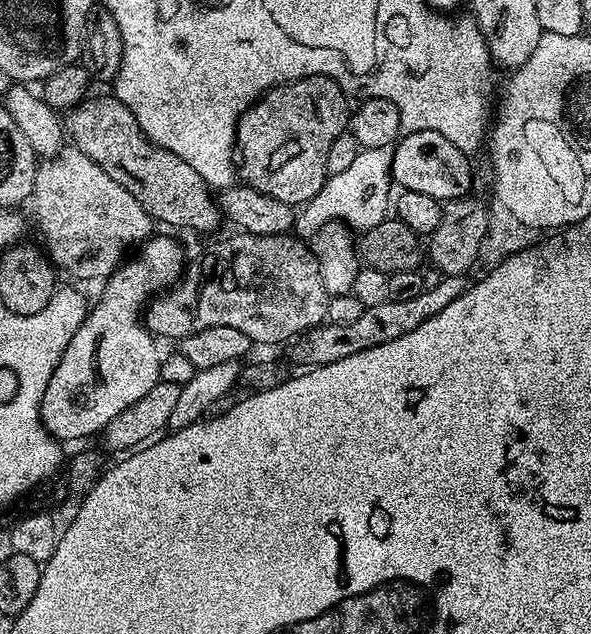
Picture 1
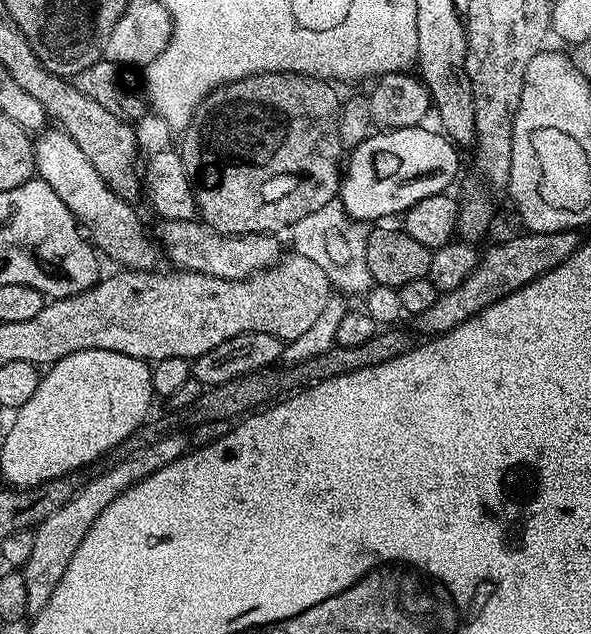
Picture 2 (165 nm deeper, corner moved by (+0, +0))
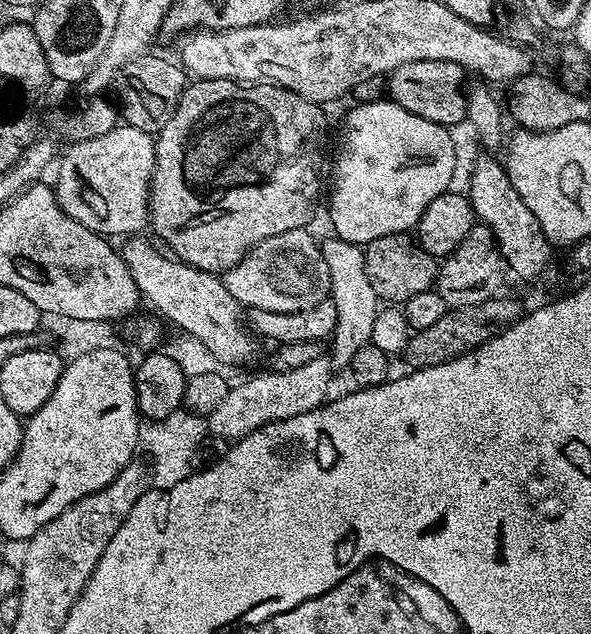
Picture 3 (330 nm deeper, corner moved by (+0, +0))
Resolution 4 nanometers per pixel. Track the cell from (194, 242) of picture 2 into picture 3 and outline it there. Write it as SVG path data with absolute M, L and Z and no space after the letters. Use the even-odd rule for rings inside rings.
M307 227L286 230L286 234L274 234L274 238L266 238L254 246L234 268L223 273L226 290L230 290L245 309L270 310L274 314L310 310L329 299L330 274L321 245L308 231Z

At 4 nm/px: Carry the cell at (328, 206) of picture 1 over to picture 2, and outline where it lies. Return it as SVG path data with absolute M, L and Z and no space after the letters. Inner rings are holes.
M330 202L322 206L321 210L300 219L290 230L293 251L317 263L326 274L329 285L346 296L365 295L374 283L369 267L366 266L368 232L356 232L355 227L357 225L352 217L345 214L344 208L339 203Z

